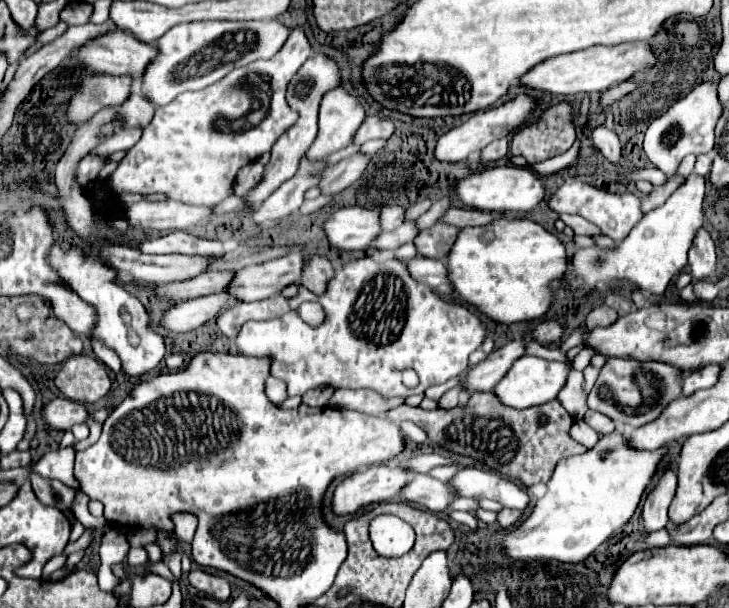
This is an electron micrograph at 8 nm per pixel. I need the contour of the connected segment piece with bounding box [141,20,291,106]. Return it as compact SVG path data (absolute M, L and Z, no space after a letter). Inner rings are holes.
M205 20L177 24L165 36L159 38L159 56L149 64L143 76L143 96L149 96L153 104L169 104L177 94L187 90L201 90L213 82L225 78L231 70L247 66L259 58L273 58L285 40L289 38L289 28L277 20L267 22L225 22L225 20Z

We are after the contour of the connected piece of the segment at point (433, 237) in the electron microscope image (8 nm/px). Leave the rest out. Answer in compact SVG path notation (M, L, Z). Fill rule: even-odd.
M445 222L435 224L433 228L427 228L417 236L415 246L425 258L447 260L447 254L455 244L457 234L459 234L459 228L453 224L445 224Z

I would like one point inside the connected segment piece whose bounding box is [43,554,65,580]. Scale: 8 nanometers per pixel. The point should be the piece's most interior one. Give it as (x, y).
(58, 561)

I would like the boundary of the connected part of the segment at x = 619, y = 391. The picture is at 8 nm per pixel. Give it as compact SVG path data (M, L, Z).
M607 358L601 374L589 392L589 408L603 412L615 424L625 424L629 428L639 428L653 422L663 408L681 396L683 372L663 362L641 362L629 358Z

